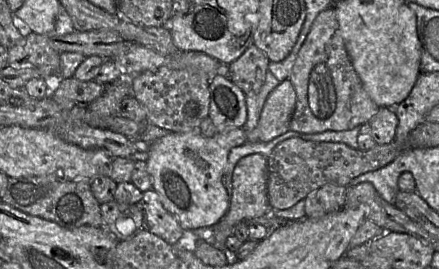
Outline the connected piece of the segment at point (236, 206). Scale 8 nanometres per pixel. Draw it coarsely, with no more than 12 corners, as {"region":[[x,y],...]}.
{"region":[[255,153],[233,171],[229,210],[214,226],[224,251],[234,226],[272,211],[267,157]]}

